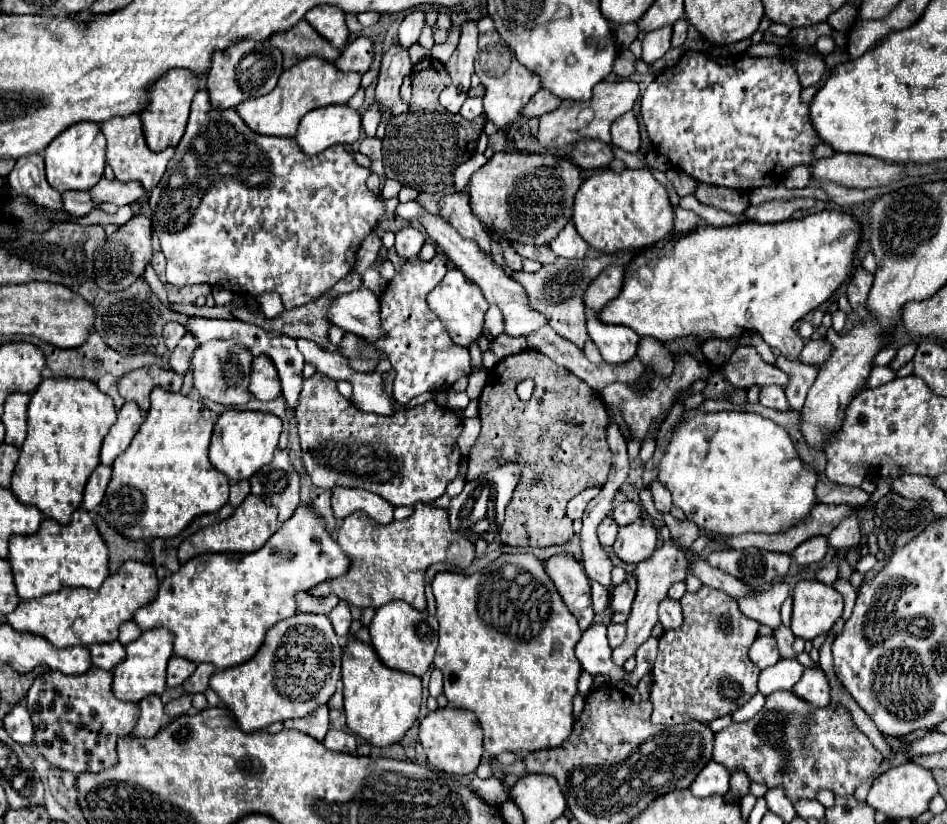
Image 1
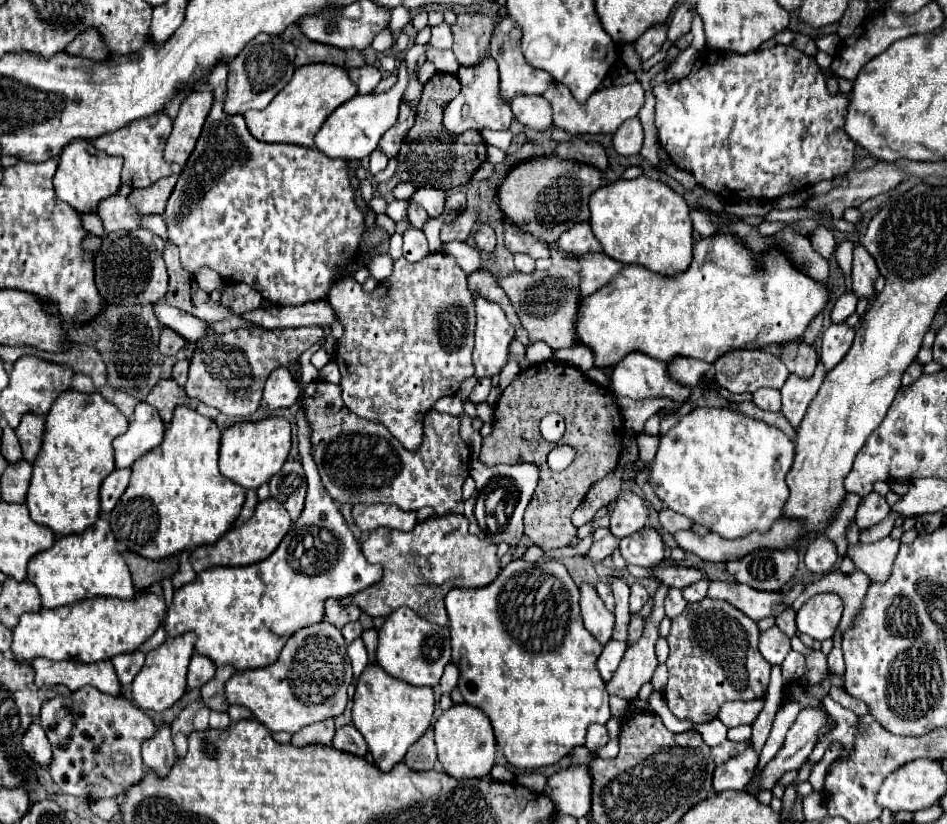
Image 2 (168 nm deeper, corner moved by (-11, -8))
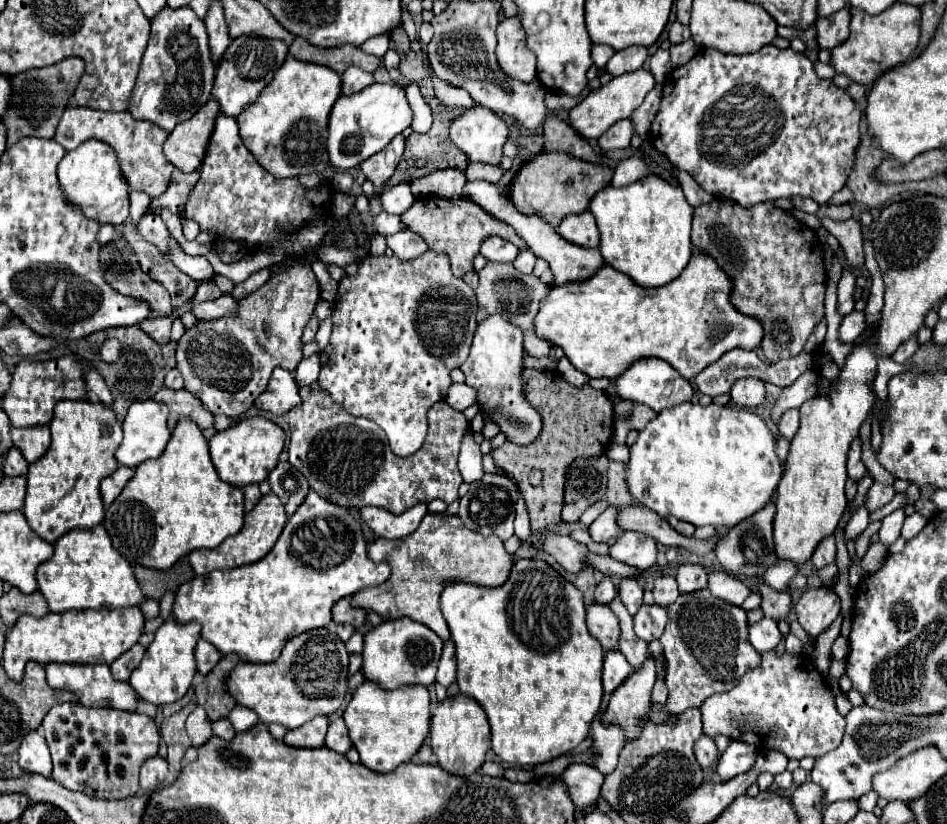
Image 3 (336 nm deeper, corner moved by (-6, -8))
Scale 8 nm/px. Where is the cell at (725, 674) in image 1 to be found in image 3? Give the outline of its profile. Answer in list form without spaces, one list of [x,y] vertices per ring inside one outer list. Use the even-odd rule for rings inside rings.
[[[704,588],[680,594],[666,610],[668,624],[660,642],[666,658],[666,686],[670,690],[666,708],[672,714],[680,714],[686,708],[700,708],[708,696],[732,690],[748,670],[758,666],[760,654],[748,640],[748,620],[740,606],[722,602]]]

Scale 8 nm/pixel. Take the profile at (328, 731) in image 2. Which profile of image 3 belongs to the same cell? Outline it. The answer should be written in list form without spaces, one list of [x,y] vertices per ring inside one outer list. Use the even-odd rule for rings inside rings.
[[[314,718],[298,730],[288,730],[284,742],[296,748],[322,748],[328,730],[328,718]]]

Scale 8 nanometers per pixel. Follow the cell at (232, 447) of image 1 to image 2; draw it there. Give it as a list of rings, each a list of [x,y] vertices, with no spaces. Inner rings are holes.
[[[265,418],[259,422],[237,422],[229,426],[221,436],[219,450],[219,470],[231,482],[243,488],[257,490],[261,484],[269,482],[273,474],[283,468],[291,450],[291,424],[285,418]]]

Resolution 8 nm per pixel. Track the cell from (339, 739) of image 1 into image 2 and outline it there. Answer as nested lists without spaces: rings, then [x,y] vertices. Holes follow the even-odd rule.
[[[355,726],[339,728],[335,738],[333,738],[333,748],[341,750],[341,752],[355,754],[359,758],[363,758],[367,754],[367,742],[365,742],[365,738],[359,734],[359,730]]]

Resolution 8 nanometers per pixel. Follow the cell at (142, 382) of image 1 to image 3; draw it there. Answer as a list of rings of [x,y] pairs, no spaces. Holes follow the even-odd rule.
[[[162,388],[162,390],[158,390],[154,400],[164,402],[170,408],[170,418],[168,418],[170,430],[176,428],[178,418],[190,418],[192,422],[198,424],[200,430],[214,426],[214,416],[208,410],[204,410],[202,402],[198,398],[194,398],[194,394],[190,394],[188,390]]]

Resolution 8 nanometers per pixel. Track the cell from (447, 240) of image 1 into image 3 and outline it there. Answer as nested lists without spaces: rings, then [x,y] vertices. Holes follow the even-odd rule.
[[[396,184],[396,186],[390,186],[382,196],[382,208],[390,214],[402,214],[410,208],[410,204],[414,202],[414,194],[410,190],[408,184]]]

